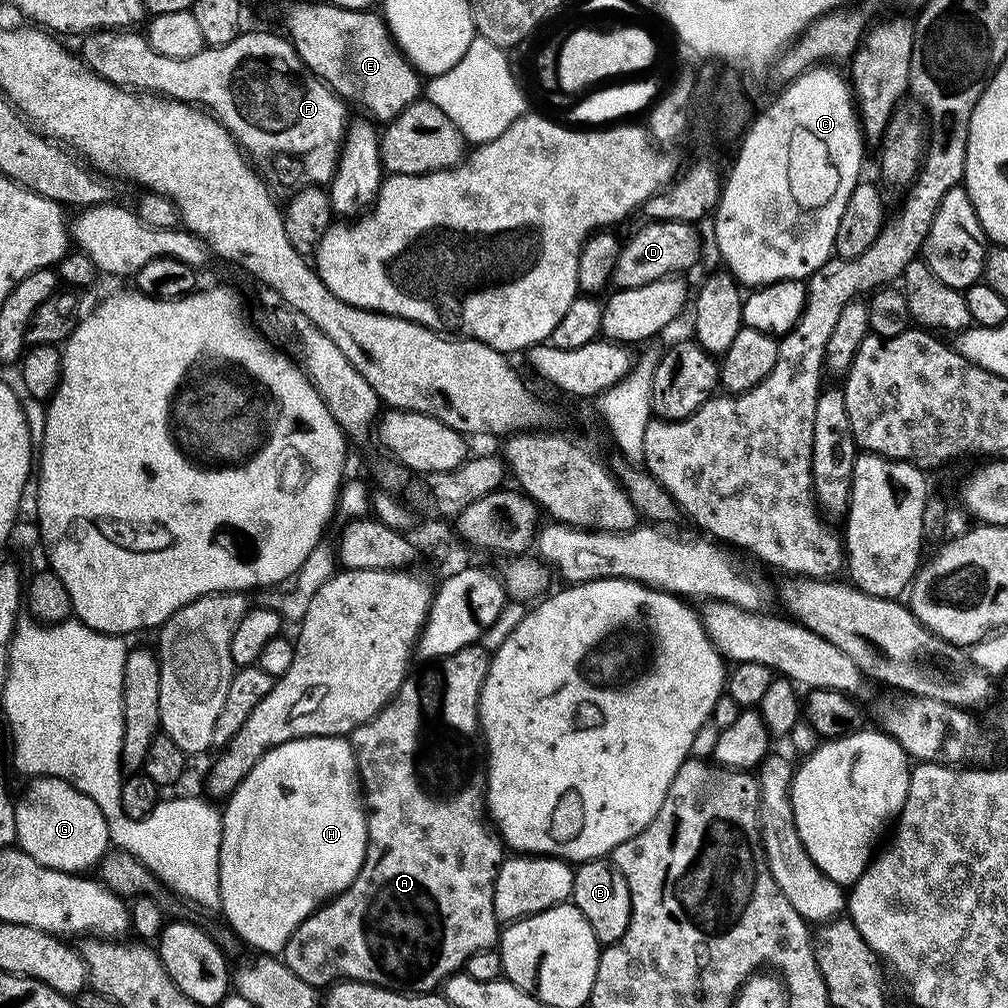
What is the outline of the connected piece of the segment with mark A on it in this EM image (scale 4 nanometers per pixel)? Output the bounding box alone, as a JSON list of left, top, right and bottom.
[282,642,506,994]

